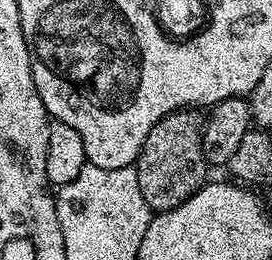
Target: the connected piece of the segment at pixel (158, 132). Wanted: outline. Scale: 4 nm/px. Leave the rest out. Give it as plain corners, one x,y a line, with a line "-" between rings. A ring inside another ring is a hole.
191,108
177,109
166,115
146,135
142,151
136,156
135,170
142,199
153,214
165,213
190,199
209,180
210,166
202,151
202,117

